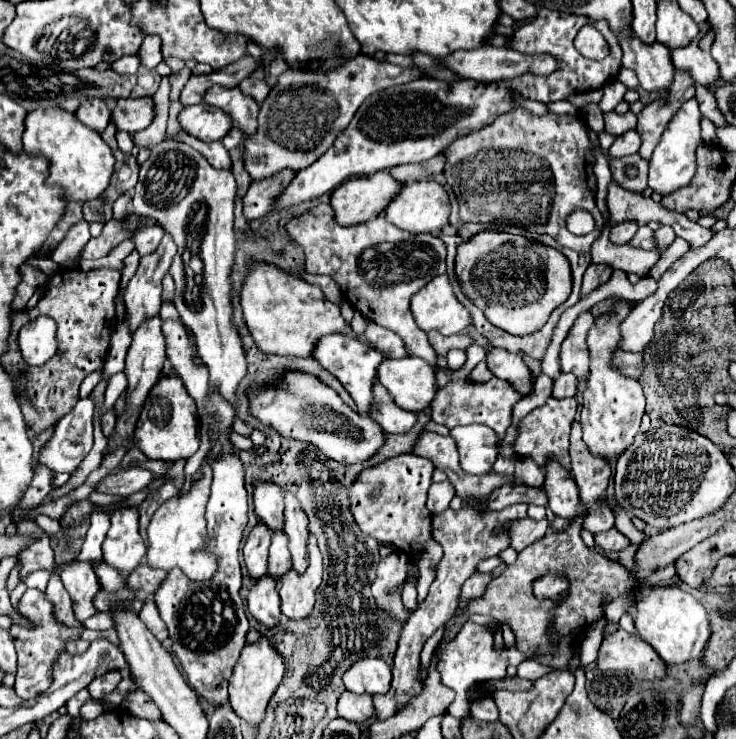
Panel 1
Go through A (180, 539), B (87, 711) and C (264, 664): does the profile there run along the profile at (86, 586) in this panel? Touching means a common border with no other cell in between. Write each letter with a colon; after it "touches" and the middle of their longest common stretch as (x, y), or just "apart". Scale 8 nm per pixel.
A: apart
B: apart
C: apart

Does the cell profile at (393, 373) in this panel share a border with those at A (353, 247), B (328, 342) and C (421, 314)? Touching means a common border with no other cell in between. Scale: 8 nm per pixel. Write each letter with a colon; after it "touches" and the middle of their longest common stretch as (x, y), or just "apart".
A: touches (424, 360)
B: touches (377, 370)
C: apart

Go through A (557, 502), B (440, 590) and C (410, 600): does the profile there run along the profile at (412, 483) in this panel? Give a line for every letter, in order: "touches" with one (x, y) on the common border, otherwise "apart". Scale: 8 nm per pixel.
A: apart
B: touches (438, 563)
C: touches (417, 593)

